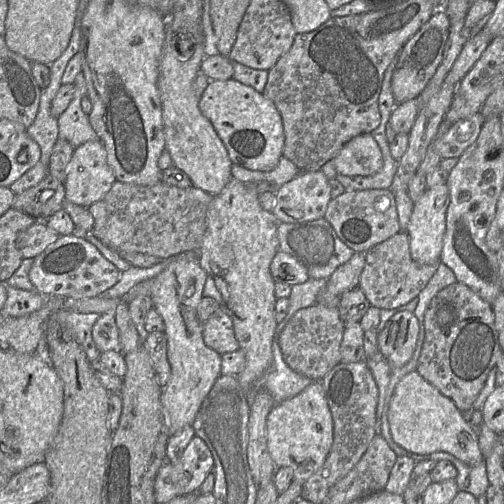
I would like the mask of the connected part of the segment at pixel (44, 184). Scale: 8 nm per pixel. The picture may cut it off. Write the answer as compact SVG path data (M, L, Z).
M47 174L37 185L15 194L12 207L30 215L51 216L61 208L65 200L64 184Z

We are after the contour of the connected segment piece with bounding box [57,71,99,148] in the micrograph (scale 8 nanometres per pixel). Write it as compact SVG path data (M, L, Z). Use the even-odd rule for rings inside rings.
M82 71L76 75L73 85L73 98L57 120L59 138L67 140L76 148L87 141L99 138L90 123L89 115L81 107L82 97L87 94L86 79Z

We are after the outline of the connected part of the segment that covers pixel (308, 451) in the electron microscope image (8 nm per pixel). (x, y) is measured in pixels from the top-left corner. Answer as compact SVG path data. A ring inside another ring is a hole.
M314 381L301 393L275 404L266 419L267 447L277 468L290 467L294 479L305 483L325 462L333 443L333 418L320 381Z

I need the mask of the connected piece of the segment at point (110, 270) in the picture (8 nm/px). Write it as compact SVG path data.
M73 235L60 236L42 253L33 258L29 278L34 290L44 297L63 297L83 299L100 296L104 291L114 286L120 279L121 271L108 261L92 243Z

